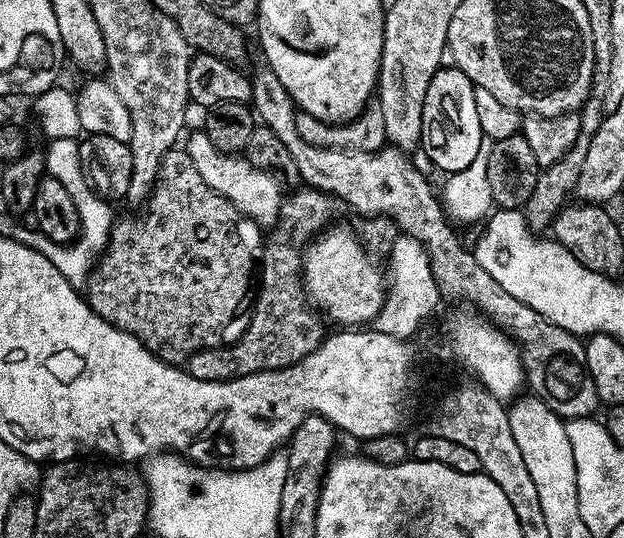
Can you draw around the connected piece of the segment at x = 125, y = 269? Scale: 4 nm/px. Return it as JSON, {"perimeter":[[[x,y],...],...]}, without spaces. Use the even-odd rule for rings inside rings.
{"perimeter":[[[184,149],[168,151],[163,157],[161,168],[157,174],[157,183],[147,200],[148,207],[149,212],[142,217],[141,223],[128,223],[127,220],[121,218],[114,222],[104,254],[96,260],[96,266],[89,276],[87,302],[91,310],[99,317],[103,317],[103,321],[107,321],[112,327],[119,328],[120,331],[134,335],[148,351],[159,356],[163,362],[170,365],[185,365],[188,364],[189,358],[195,352],[203,351],[206,347],[224,347],[236,343],[241,338],[241,334],[245,332],[246,327],[249,326],[249,316],[255,306],[254,300],[249,295],[249,286],[252,283],[254,286],[255,283],[255,264],[263,251],[263,231],[257,226],[254,219],[245,218],[240,211],[235,209],[235,205],[231,205],[229,199],[215,193],[215,189],[211,189],[211,185],[207,185],[207,181],[203,181],[203,177],[199,177],[199,169],[195,169],[191,157]]]}

